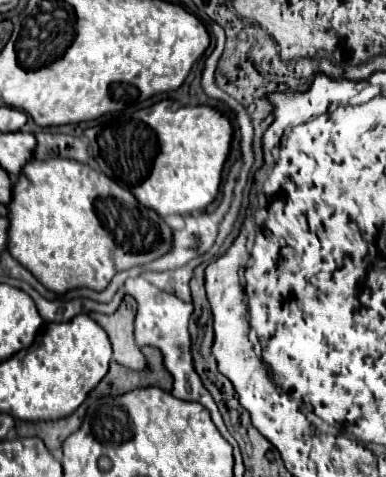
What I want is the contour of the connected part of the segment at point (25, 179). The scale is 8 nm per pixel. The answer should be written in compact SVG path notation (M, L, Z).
M49 158L49 162L29 160L21 174L13 180L13 196L7 204L7 210L7 252L47 290L57 294L63 294L71 288L103 290L117 272L147 264L171 248L171 228L153 210L143 208L133 194L127 188L117 186L113 178L89 168L87 164L67 158Z

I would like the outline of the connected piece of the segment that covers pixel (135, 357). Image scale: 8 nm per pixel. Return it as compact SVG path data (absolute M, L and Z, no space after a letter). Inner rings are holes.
M127 294L115 314L101 314L89 312L89 316L107 332L113 344L113 360L131 368L143 370L145 356L141 354L139 346L133 340L133 318L135 318L135 300Z

